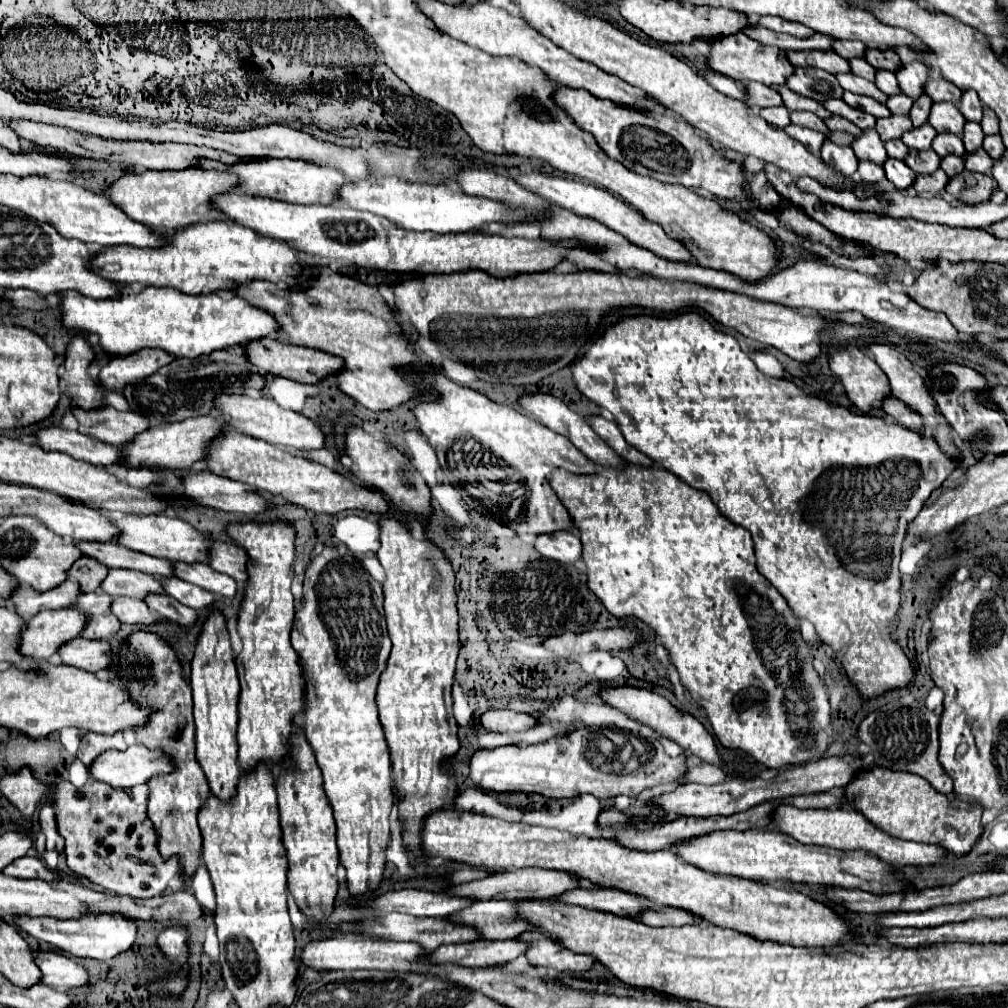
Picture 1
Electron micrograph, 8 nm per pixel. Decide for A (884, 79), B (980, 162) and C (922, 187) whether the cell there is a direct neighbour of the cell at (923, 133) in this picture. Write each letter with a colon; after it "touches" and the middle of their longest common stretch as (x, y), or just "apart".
A: apart
B: apart
C: apart

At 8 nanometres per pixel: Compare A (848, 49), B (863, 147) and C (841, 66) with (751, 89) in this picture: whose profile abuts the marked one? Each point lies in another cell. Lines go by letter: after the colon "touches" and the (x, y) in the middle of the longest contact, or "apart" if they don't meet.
A: apart
B: apart
C: apart

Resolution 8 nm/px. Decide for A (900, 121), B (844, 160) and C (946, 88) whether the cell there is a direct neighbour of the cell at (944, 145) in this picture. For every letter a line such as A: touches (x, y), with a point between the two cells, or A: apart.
A: apart
B: apart
C: apart

